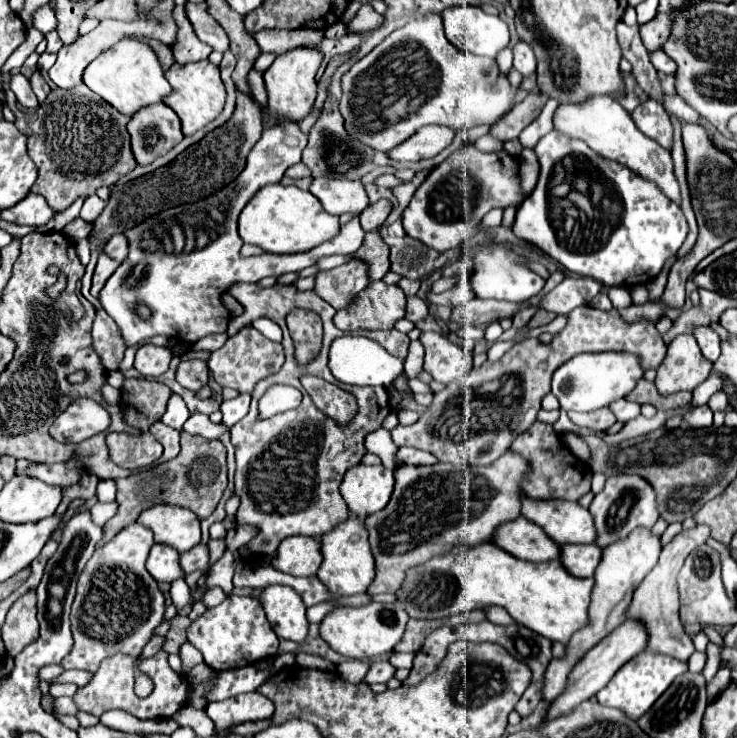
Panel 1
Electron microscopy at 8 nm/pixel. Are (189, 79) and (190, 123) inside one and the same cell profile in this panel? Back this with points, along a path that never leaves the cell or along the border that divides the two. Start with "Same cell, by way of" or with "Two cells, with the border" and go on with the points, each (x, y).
Same cell, by way of (188, 101)

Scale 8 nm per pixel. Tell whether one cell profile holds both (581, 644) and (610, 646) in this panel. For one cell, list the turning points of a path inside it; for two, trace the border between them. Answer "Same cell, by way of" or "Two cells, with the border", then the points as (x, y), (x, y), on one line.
Two cells, with the border (550, 706), (568, 689), (569, 677), (573, 672), (574, 666), (597, 643), (600, 643), (627, 619)

